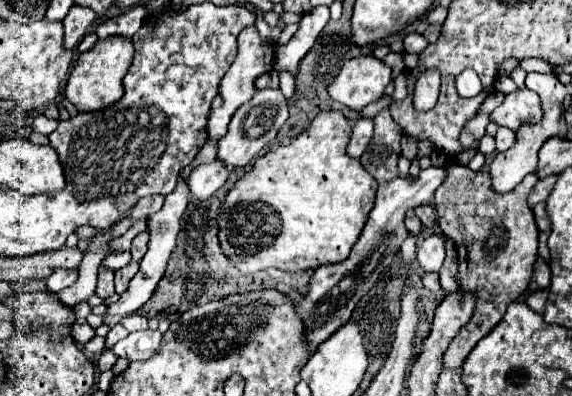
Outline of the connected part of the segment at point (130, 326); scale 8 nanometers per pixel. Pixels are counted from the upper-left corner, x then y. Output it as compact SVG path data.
M131 314L131 316L125 316L125 318L121 320L121 326L123 326L127 332L145 330L145 328L147 328L147 318L145 318L145 316L139 316L139 314Z

